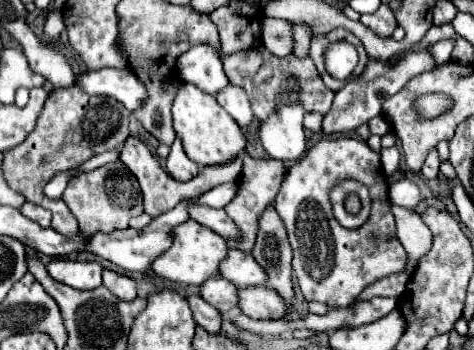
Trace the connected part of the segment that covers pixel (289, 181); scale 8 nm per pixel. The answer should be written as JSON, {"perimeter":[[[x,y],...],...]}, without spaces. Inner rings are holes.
{"perimeter":[[[321,138],[303,160],[289,166],[275,198],[275,210],[285,224],[293,248],[293,270],[305,300],[317,300],[331,308],[351,306],[369,284],[405,268],[407,252],[395,236],[387,176],[381,170],[379,154],[363,140]],[[339,180],[355,180],[369,190],[371,216],[357,230],[345,230],[331,212],[329,192]]]}

